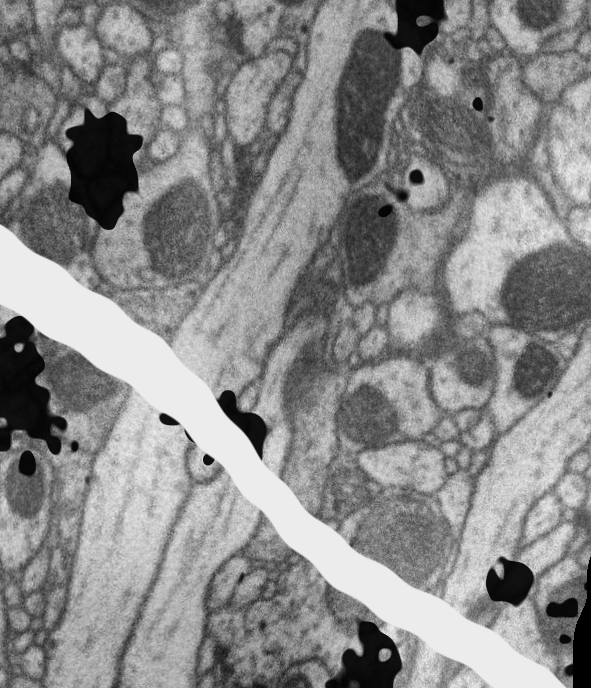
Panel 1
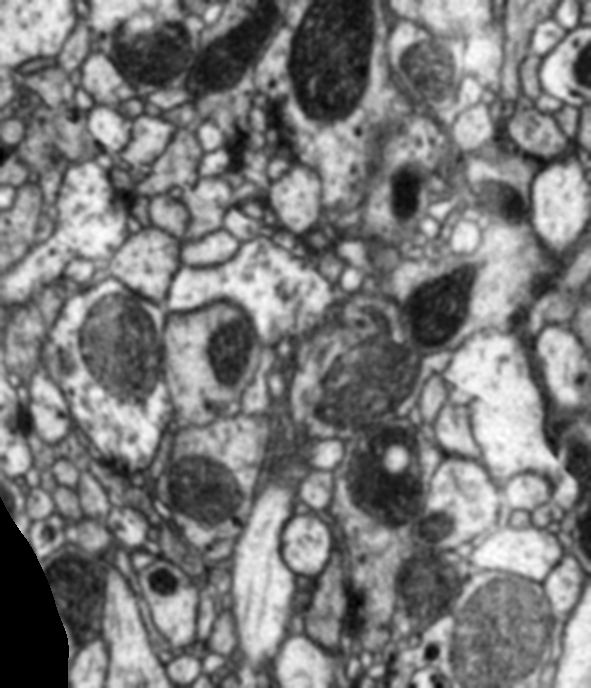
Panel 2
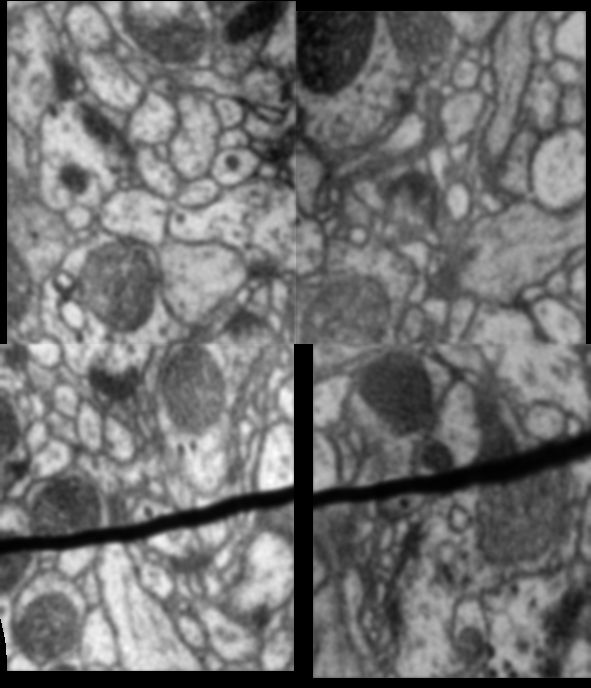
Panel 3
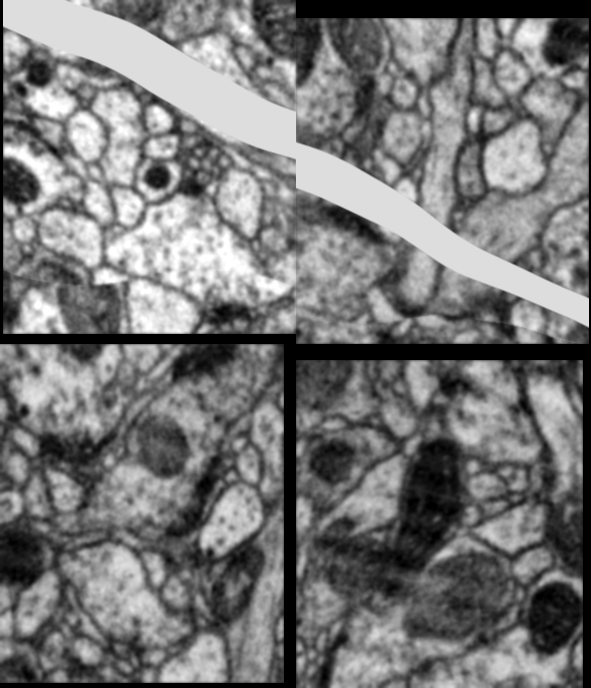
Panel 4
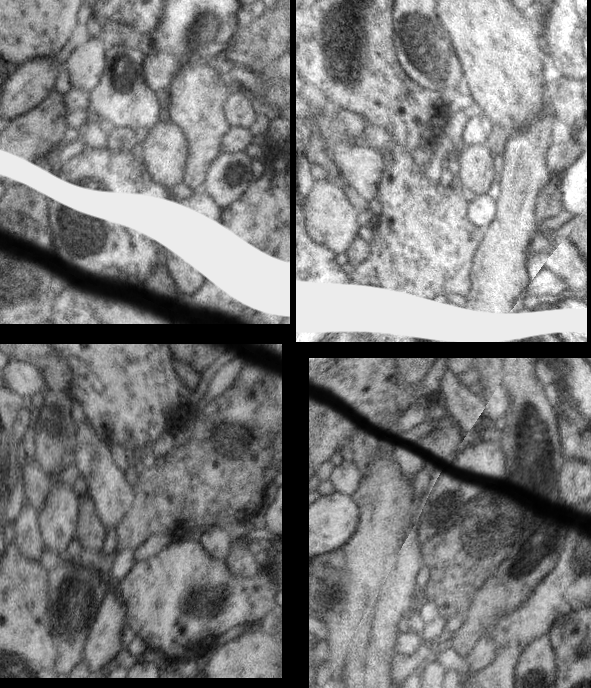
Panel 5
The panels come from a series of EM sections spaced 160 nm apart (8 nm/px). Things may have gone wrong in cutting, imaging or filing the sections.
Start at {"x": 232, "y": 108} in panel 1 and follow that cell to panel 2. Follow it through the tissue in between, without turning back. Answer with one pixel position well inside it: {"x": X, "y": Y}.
{"x": 295, "y": 199}

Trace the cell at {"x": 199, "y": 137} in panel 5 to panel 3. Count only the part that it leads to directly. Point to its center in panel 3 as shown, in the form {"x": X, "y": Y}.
{"x": 194, "y": 148}

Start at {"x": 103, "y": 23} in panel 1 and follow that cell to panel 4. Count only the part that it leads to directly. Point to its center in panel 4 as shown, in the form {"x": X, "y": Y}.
{"x": 86, "y": 134}

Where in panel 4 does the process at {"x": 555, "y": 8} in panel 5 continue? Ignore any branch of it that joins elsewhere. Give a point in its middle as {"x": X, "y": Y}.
{"x": 488, "y": 43}

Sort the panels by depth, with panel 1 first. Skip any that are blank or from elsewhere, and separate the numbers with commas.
1, 2, 3, 4, 5

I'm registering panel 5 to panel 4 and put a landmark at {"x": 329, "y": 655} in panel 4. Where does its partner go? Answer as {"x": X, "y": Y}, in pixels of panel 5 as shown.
{"x": 464, "y": 621}

